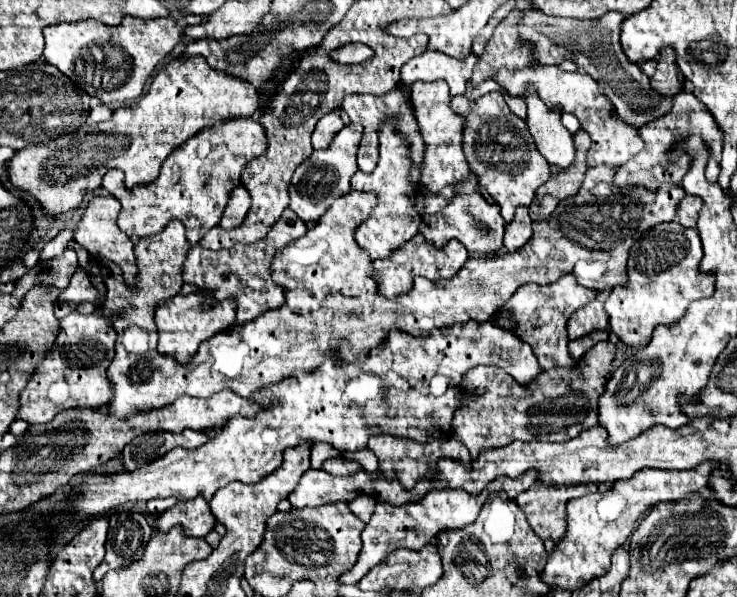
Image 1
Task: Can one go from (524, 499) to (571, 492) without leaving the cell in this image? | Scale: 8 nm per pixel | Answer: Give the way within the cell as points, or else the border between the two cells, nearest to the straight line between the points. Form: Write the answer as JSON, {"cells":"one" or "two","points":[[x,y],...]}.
{"cells":"one","points":[[547,497]]}

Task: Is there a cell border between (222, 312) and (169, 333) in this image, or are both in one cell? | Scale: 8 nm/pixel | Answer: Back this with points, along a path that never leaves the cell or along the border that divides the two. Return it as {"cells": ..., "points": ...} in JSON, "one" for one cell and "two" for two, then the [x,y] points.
{"cells":"one","points":[[183,342]]}

